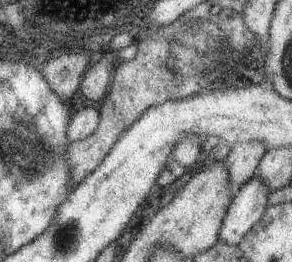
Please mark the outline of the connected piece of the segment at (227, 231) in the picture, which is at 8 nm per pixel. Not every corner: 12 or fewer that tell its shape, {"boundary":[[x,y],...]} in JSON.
{"boundary":[[257,177],[233,191],[217,239],[235,246],[263,215]]}

